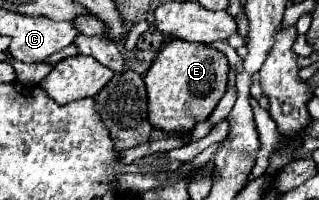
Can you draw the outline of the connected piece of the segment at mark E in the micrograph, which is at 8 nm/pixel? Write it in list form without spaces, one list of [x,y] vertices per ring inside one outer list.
[[[171,39],[151,63],[145,85],[149,95],[149,121],[163,131],[187,133],[195,123],[205,121],[219,99],[225,95],[229,77],[229,61],[225,53],[205,43],[189,43],[183,39]]]

